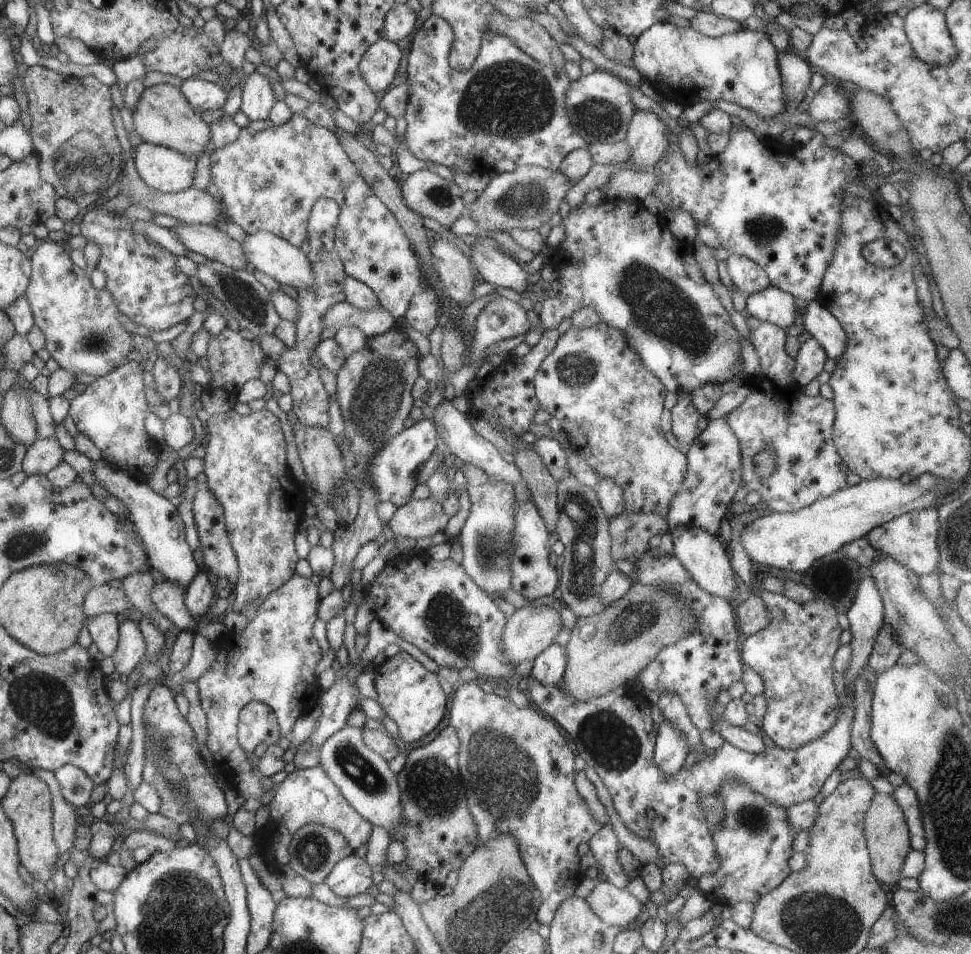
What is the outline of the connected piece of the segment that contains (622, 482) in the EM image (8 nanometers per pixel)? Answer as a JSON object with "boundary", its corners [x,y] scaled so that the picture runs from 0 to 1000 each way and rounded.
{"boundary":[[[618,336],[606,344],[587,343],[576,352],[570,368],[558,378],[550,397],[552,417],[578,442],[590,472],[608,487],[618,502],[629,501],[642,514],[644,535],[671,538],[686,543],[690,527],[706,501],[706,474],[692,469],[680,448],[684,417],[689,409],[667,388],[646,352],[635,344]]]}

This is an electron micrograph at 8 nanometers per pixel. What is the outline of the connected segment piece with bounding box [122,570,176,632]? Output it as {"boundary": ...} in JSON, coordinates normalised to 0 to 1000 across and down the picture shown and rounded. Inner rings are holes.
{"boundary":[[[154,597],[139,600],[128,605],[127,617],[134,628],[135,635],[144,640],[147,645],[153,646],[160,655],[163,655],[169,662],[181,657],[180,654],[166,643],[156,628],[156,621],[160,613]]]}

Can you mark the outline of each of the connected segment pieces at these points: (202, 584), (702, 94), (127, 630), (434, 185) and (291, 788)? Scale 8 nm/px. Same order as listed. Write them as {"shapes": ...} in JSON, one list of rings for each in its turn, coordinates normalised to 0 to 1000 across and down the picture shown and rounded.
{"shapes":[[[[203,600],[191,616],[191,634],[198,646],[206,650],[216,644],[220,619],[220,612],[216,611],[214,602]]],[[[682,23],[673,25],[656,41],[652,42],[653,65],[655,73],[666,82],[687,105],[698,106],[705,111],[721,106],[739,107],[749,105],[754,111],[760,110],[778,117],[782,124],[794,127],[803,117],[811,115],[811,103],[806,95],[806,84],[802,72],[802,52],[793,38],[785,31],[772,31],[768,27],[743,39],[731,40],[713,28],[698,28]]],[[[130,646],[124,647],[123,674],[116,686],[118,702],[125,706],[124,713],[130,715],[143,694],[150,690],[150,672],[142,651]]],[[[428,179],[413,191],[419,215],[435,227],[447,229],[460,240],[479,226],[477,199],[467,190],[444,179]]],[[[331,801],[316,806],[304,805],[287,822],[282,822],[278,814],[270,814],[269,823],[272,830],[284,825],[284,829],[281,830],[282,834],[276,844],[280,878],[278,878],[278,888],[272,897],[277,912],[289,912],[295,907],[299,908],[299,882],[307,869],[317,863],[334,865],[350,872],[358,879],[358,885],[366,892],[380,882],[384,864],[367,851],[366,847],[363,847]]]]}

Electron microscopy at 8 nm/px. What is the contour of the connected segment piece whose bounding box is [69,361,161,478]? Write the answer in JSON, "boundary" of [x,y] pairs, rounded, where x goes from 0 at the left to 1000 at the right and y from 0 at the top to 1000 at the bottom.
{"boundary":[[[143,379],[124,382],[114,391],[92,403],[85,413],[78,415],[73,420],[71,435],[81,453],[97,462],[107,481],[136,497],[148,497],[148,501],[154,501],[161,493],[166,465],[161,465],[148,448],[153,427],[148,413],[147,390]]]}

